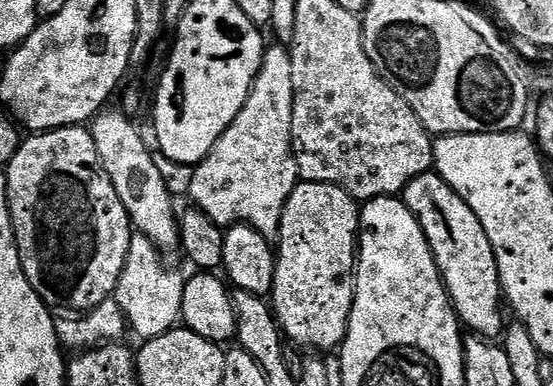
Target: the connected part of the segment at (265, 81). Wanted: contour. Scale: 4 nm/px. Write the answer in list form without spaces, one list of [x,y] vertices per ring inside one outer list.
[[[282,45],[267,46],[244,109],[240,109],[220,141],[212,145],[208,157],[193,168],[189,202],[224,229],[235,223],[247,223],[264,233],[266,239],[277,240],[284,205],[300,182],[292,145],[293,104],[289,50]]]

